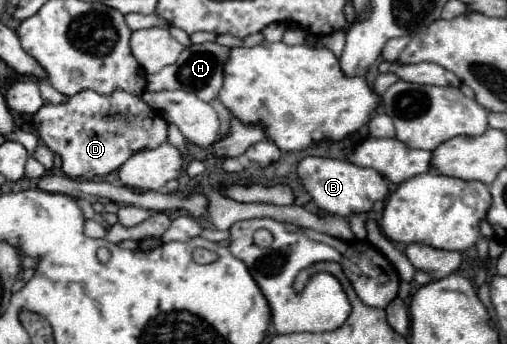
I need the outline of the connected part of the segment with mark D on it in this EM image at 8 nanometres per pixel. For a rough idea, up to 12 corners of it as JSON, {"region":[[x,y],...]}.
{"region":[[79,91],[33,115],[71,179],[167,139],[141,95]]}

